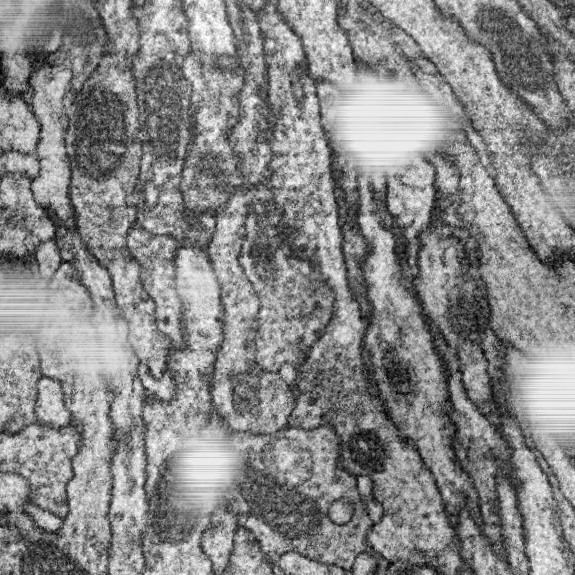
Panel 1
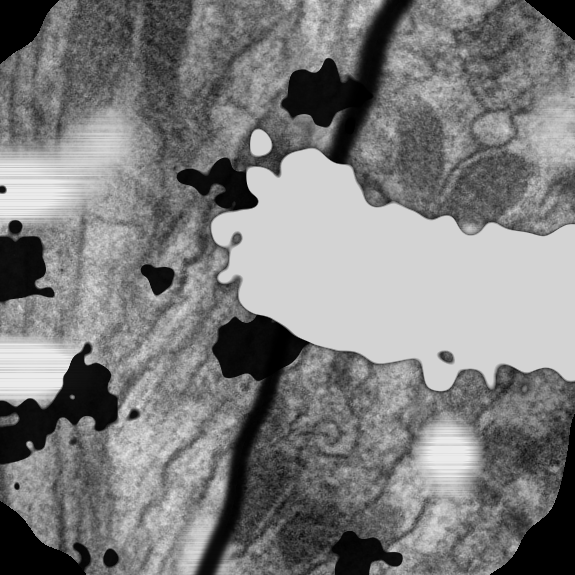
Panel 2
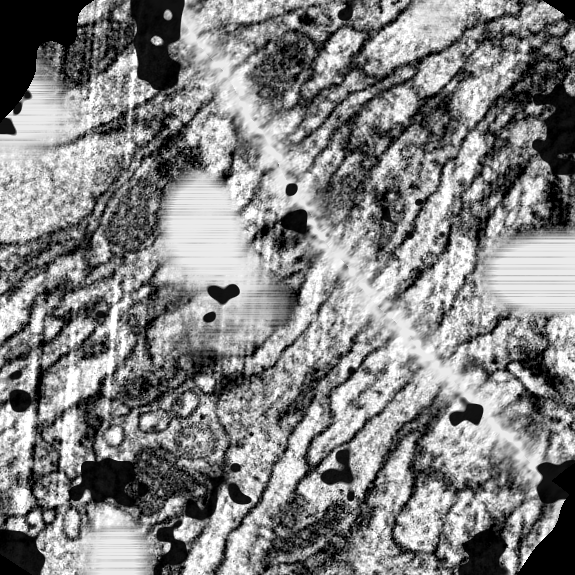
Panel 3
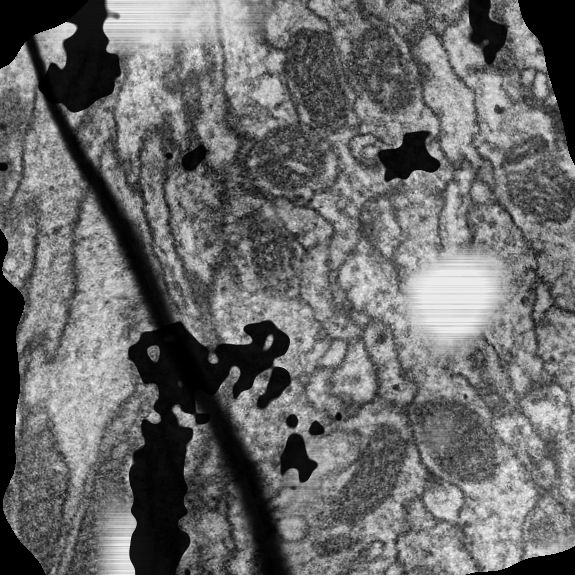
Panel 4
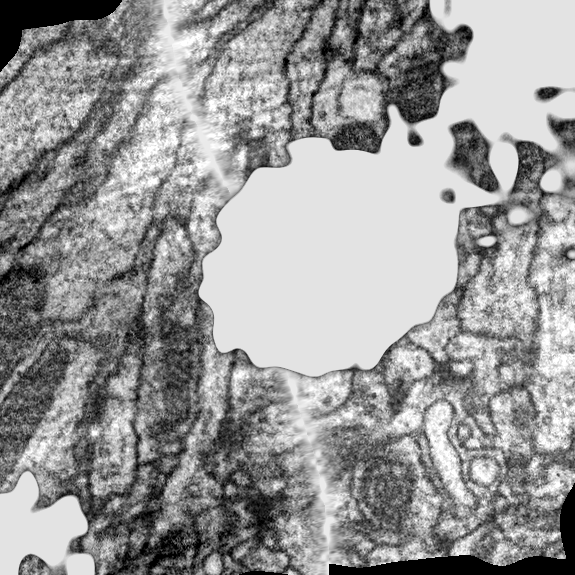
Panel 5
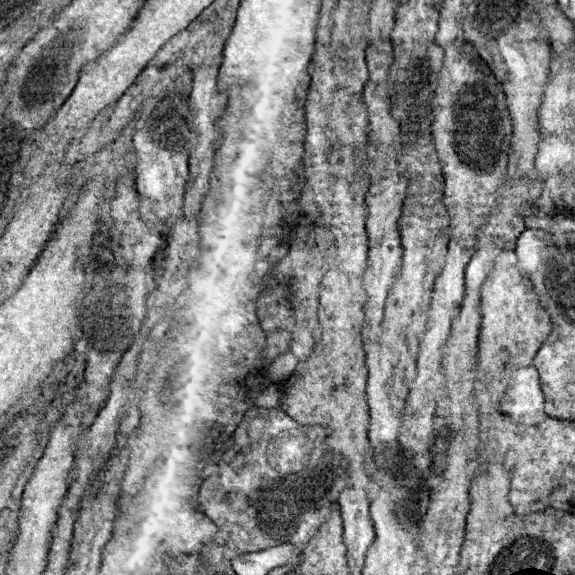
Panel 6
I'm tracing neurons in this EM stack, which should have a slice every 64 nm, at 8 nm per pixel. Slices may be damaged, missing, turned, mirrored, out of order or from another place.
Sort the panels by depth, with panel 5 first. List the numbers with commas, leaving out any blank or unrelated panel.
5, 2, 4, 1, 6, 3

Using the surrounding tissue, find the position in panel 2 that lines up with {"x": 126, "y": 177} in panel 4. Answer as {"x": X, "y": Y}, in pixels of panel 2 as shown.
{"x": 144, "y": 375}

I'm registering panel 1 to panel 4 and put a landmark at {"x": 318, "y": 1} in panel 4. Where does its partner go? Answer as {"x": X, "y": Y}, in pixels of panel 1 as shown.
{"x": 129, "y": 39}

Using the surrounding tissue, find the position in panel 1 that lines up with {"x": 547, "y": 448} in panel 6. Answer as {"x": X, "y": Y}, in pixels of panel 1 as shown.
{"x": 30, "y": 458}

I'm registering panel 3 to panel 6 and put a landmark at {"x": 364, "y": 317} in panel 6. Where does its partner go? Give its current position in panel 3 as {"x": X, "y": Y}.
{"x": 333, "y": 367}

